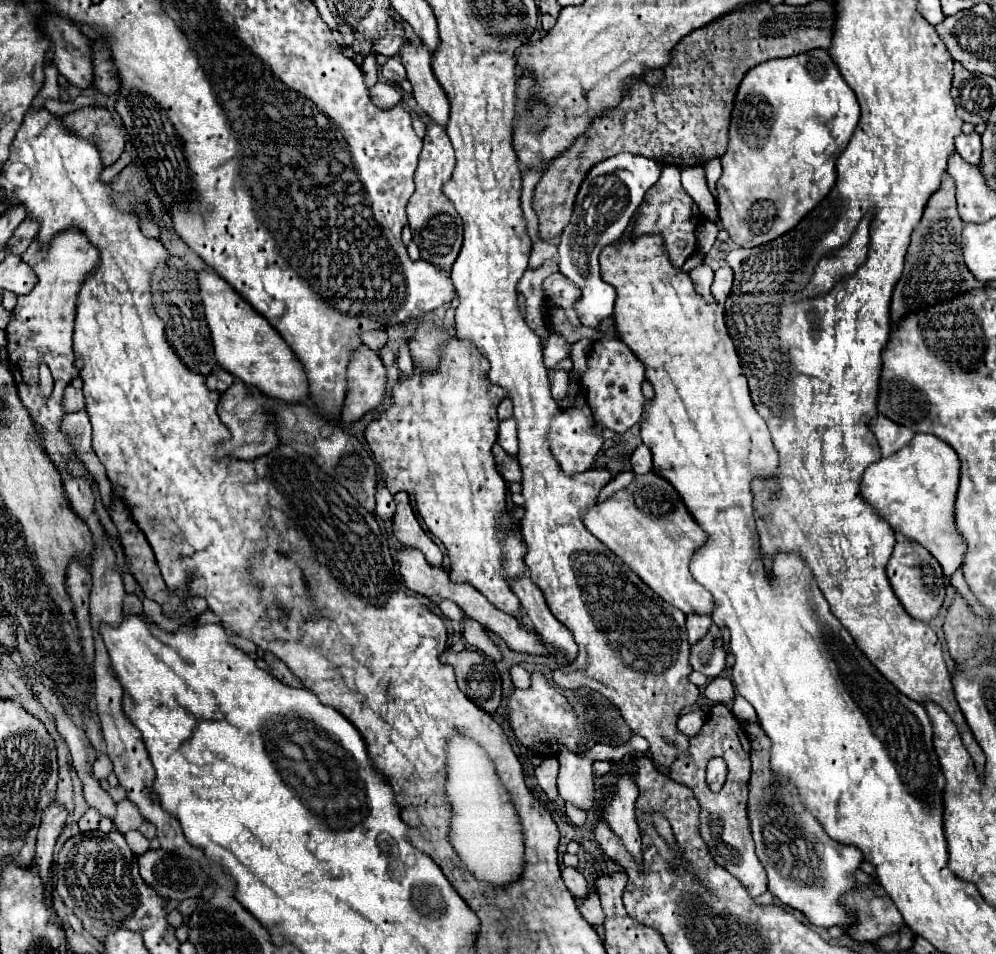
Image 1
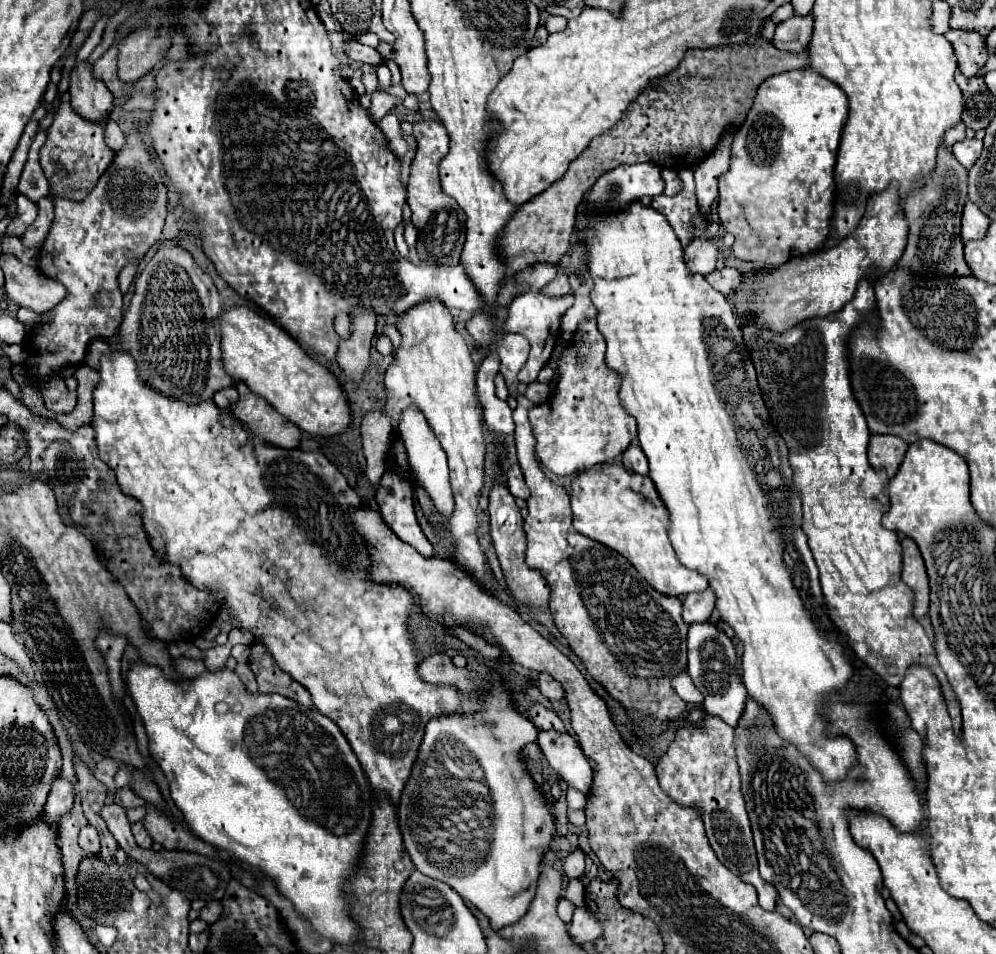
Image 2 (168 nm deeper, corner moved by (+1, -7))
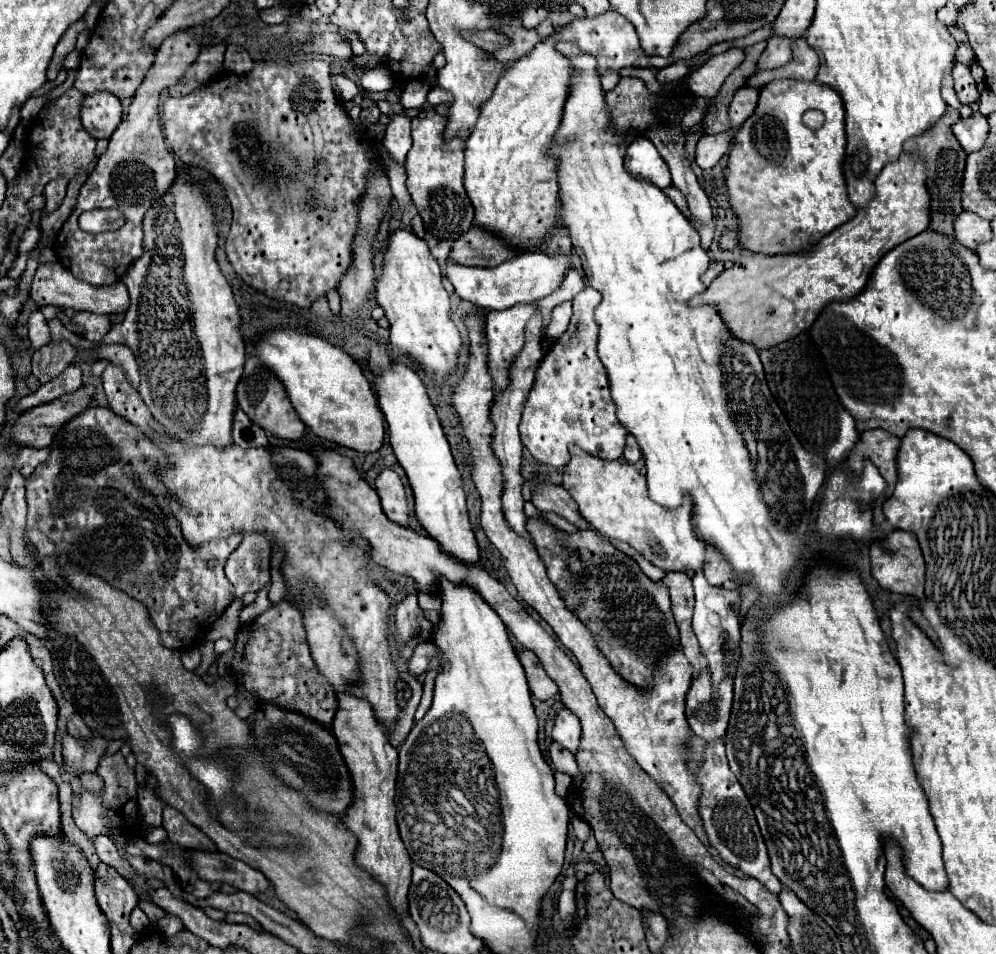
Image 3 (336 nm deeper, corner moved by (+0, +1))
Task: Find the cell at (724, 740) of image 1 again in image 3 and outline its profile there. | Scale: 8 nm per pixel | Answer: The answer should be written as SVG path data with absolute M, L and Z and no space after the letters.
M712 741L706 745L706 761L700 767L700 771L696 773L696 779L702 785L700 817L702 817L706 835L712 841L712 845L718 849L718 853L722 855L722 859L726 863L730 863L732 867L738 867L746 875L758 879L760 883L766 885L766 889L770 893L778 895L782 891L782 883L774 877L774 873L770 869L768 851L766 851L764 839L760 835L752 805L750 805L744 789L736 781L734 773L728 767L728 759L726 759L722 741Z

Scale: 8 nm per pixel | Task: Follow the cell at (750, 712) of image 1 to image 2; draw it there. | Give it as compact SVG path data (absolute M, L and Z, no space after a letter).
M709 621L703 625L691 625L689 627L689 635L687 635L687 647L689 647L689 663L687 663L687 671L695 683L695 687L699 687L699 691L703 693L705 701L705 709L709 715L717 715L723 717L723 721L727 721L729 725L737 725L737 721L743 715L745 709L745 701L747 701L747 693L743 689L743 683L739 681L733 663L735 663L735 647L731 643L731 639L717 631L715 625L711 625Z

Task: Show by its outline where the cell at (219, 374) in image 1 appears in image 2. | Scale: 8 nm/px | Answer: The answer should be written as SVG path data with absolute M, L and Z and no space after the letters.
M235 387L221 389L221 391L217 391L217 393L215 393L213 401L215 401L215 405L217 405L219 409L227 409L231 403L235 403L235 401L237 401L237 389L235 389Z

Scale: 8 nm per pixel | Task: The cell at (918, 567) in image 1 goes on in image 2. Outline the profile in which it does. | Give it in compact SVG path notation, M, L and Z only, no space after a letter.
M905 537L901 541L903 545L903 571L901 571L901 581L911 587L915 593L915 607L913 615L915 619L921 619L929 613L929 577L927 569L923 563L923 557L919 553L919 547L913 539Z

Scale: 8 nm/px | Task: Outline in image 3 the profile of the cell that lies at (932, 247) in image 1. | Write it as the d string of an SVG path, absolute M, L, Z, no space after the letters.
M946 107L944 115L928 129L928 133L922 133L920 137L912 137L908 143L904 143L904 151L916 153L928 165L928 191L930 191L930 197L932 197L932 209L930 209L932 223L930 223L930 229L940 231L940 233L950 235L950 237L954 235L952 223L962 213L960 181L962 181L962 175L964 175L964 163L966 163L966 153L960 147L954 133L950 131L950 127L958 119L960 119L960 113L952 107Z

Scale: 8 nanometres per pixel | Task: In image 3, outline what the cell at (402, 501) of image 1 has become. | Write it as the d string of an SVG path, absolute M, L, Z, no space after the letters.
M384 469L376 477L376 493L380 497L382 509L390 521L408 527L408 503L406 491L402 487L400 477L392 469Z

